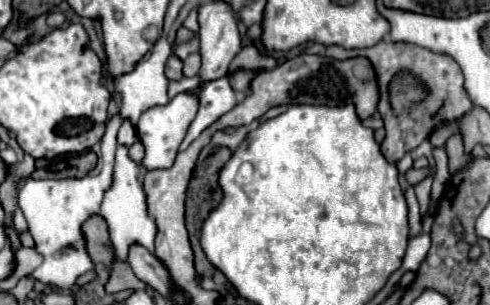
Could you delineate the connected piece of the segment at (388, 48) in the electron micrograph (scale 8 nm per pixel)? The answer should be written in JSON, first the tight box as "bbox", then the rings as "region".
{"bbox":[325,42,473,162],"region":[[[379,42],[371,48],[363,48],[363,50],[345,50],[341,46],[327,46],[325,56],[333,56],[337,60],[347,60],[347,58],[355,58],[355,56],[367,56],[375,70],[377,70],[377,80],[383,84],[389,84],[399,72],[409,72],[413,74],[419,82],[423,82],[423,88],[427,92],[425,100],[417,102],[409,114],[405,114],[407,120],[385,120],[385,130],[387,136],[381,144],[381,150],[385,154],[385,158],[389,162],[399,162],[403,158],[405,152],[411,152],[413,148],[417,148],[423,140],[429,138],[429,134],[441,126],[441,122],[447,122],[449,118],[461,118],[461,114],[465,114],[465,110],[469,110],[469,106],[473,106],[471,98],[467,96],[465,88],[463,88],[463,74],[461,68],[457,66],[457,62],[441,52],[431,52],[413,44],[405,44],[405,42]]]}

